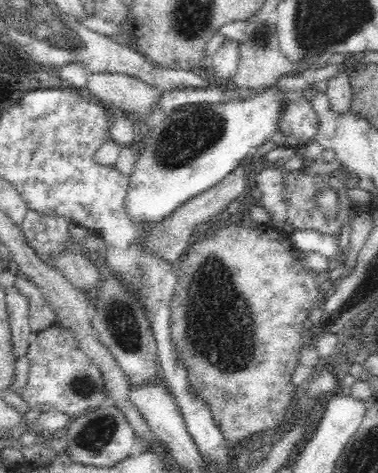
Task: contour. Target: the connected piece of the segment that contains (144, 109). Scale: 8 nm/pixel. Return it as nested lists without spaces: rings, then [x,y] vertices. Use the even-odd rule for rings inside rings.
[[[90,73],[86,82],[92,100],[106,107],[112,105],[128,110],[134,117],[146,118],[160,96],[160,89],[152,89],[127,74]]]

